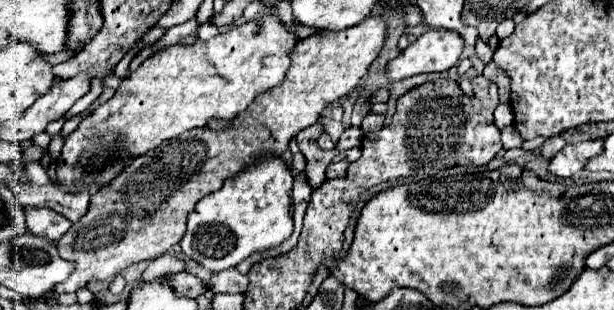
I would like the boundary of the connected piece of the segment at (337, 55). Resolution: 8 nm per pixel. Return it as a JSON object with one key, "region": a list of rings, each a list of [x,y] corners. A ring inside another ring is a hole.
{"region":[[[375,16],[365,18],[357,26],[341,32],[321,32],[317,36],[299,40],[289,54],[291,68],[287,70],[285,80],[277,88],[271,88],[257,96],[257,100],[253,100],[253,104],[249,104],[249,108],[241,112],[237,120],[233,120],[231,128],[219,132],[211,128],[185,132],[185,136],[179,136],[177,140],[167,140],[165,144],[161,144],[161,148],[149,152],[149,156],[133,160],[121,172],[121,176],[115,176],[111,184],[103,186],[101,190],[97,190],[97,194],[91,196],[85,216],[81,216],[81,220],[75,222],[59,240],[59,254],[63,256],[63,260],[71,260],[75,264],[75,270],[63,284],[57,284],[53,288],[53,294],[71,294],[95,280],[111,280],[127,266],[141,260],[153,260],[171,250],[175,244],[179,244],[187,228],[187,216],[189,212],[193,212],[195,204],[203,196],[219,190],[225,178],[235,176],[241,168],[247,168],[255,156],[265,152],[283,154],[291,138],[295,138],[297,132],[305,130],[307,126],[313,126],[327,104],[343,98],[359,84],[359,80],[367,72],[367,66],[377,58],[383,46],[385,30],[387,26],[381,16]]]}

